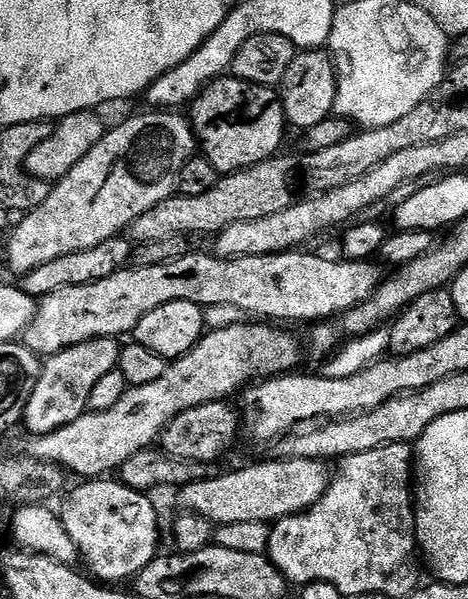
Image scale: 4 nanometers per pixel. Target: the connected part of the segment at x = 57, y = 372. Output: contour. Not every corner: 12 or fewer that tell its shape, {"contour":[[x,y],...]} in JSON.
{"contour":[[95,337],[43,361],[23,413],[48,437],[88,412],[120,342]]}

